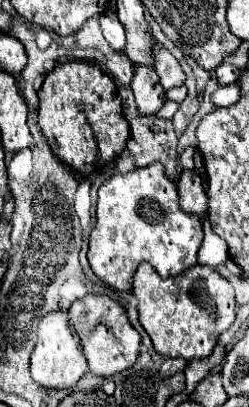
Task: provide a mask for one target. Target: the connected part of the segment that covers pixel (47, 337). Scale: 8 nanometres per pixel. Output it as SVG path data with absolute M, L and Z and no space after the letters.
M54 311L46 315L38 325L38 341L30 357L32 379L44 389L72 389L86 371L88 371L88 363L80 353L78 335L68 323L68 313Z

